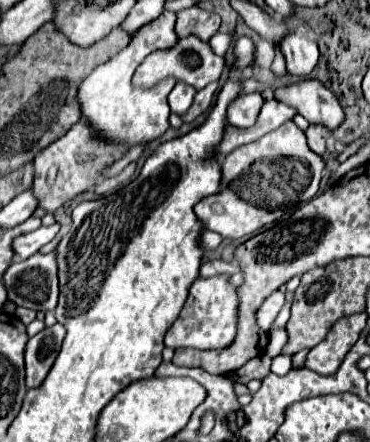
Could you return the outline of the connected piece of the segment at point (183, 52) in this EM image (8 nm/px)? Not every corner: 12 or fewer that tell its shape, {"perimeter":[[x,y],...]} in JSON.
{"perimeter":[[188,35],[150,53],[132,85],[174,77],[196,89],[220,79],[226,59]]}

